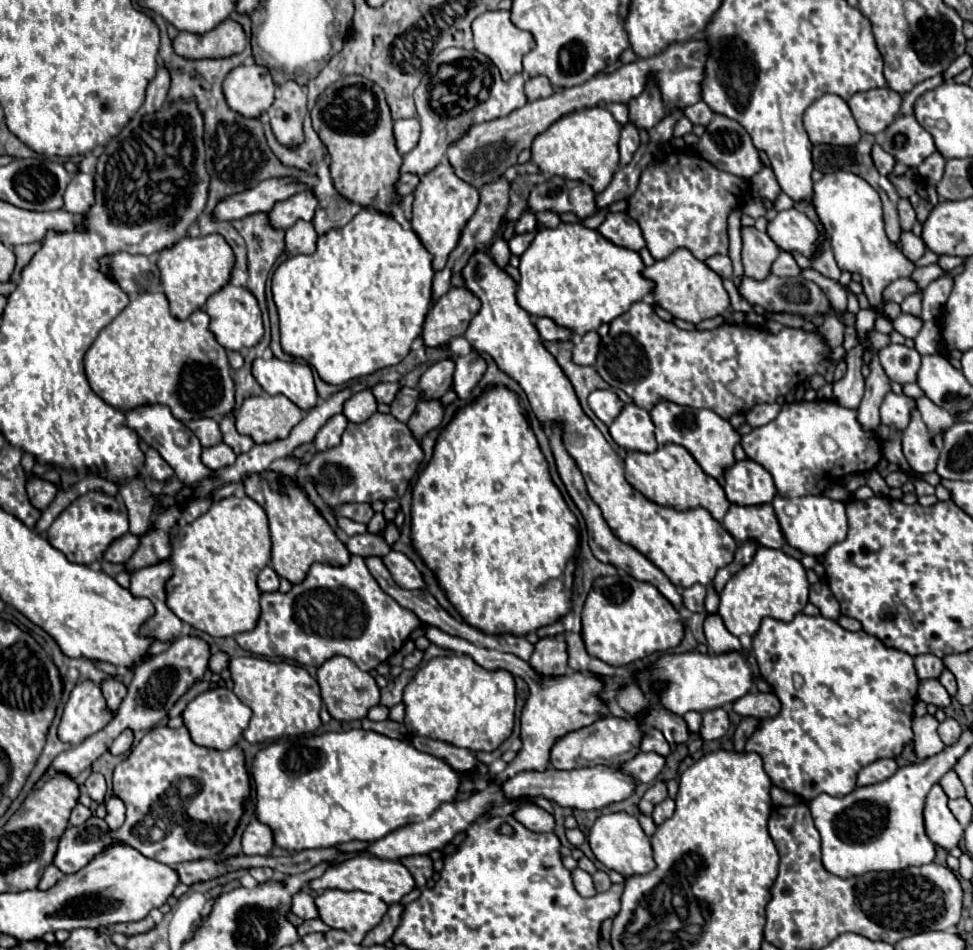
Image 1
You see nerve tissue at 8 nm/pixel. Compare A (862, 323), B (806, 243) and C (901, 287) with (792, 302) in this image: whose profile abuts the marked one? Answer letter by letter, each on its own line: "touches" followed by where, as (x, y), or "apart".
A: apart
B: apart
C: apart

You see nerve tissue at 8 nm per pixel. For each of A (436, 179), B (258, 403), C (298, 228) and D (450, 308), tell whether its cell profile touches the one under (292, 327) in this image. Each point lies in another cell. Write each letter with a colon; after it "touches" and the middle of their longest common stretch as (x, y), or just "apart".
A: touches (425, 248)
B: apart
C: touches (305, 253)
D: touches (424, 320)

